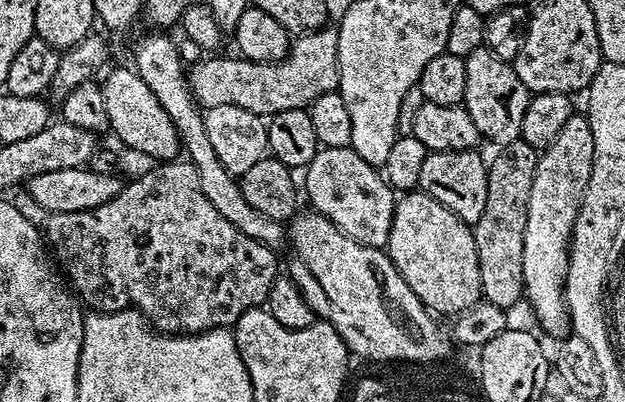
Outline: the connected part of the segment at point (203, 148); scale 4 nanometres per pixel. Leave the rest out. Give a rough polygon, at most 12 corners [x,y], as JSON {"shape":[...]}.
{"shape":[[148,34],[133,65],[179,134],[210,204],[240,232],[279,249],[215,155],[176,42]]}

